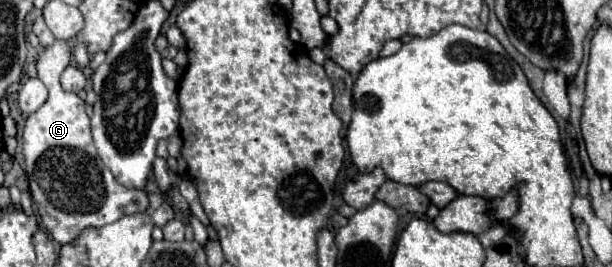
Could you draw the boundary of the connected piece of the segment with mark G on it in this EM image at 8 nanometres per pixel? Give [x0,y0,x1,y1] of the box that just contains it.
[21,40,149,246]

